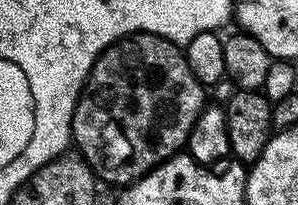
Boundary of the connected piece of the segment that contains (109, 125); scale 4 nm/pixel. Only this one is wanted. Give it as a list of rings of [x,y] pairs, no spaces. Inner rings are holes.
[[[133,32],[131,36],[105,48],[92,66],[90,78],[74,108],[74,120],[70,124],[73,143],[76,148],[78,144],[77,151],[87,161],[94,162],[99,156],[103,170],[118,186],[129,186],[154,168],[159,168],[164,160],[179,155],[185,149],[192,126],[196,126],[196,118],[207,103],[206,92],[196,74],[192,74],[185,51],[179,45],[156,34]]]

